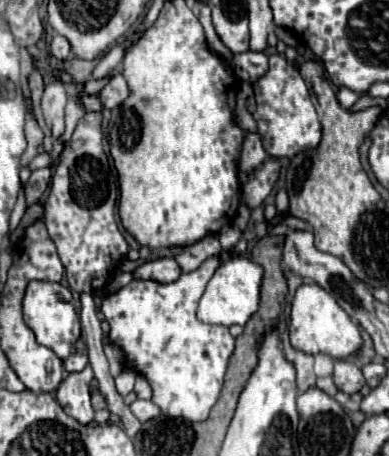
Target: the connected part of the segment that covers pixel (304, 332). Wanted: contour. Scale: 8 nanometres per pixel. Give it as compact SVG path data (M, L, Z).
M303 284L291 306L291 326L289 326L291 346L305 354L327 354L333 360L343 360L361 350L363 338L359 324L355 324L347 312L335 302L335 298L317 284Z

